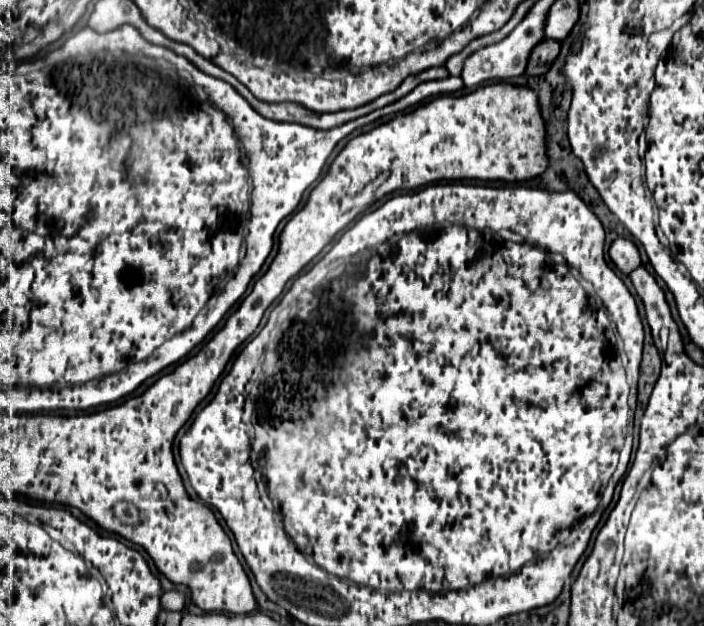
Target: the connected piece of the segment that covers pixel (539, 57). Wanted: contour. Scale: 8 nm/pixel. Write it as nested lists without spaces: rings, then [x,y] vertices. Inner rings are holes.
[[[543,40],[537,48],[533,48],[529,64],[527,64],[527,74],[531,76],[541,76],[547,72],[547,68],[553,64],[553,60],[561,52],[561,42],[557,40]]]

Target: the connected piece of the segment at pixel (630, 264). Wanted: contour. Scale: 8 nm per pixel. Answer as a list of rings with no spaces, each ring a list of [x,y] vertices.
[[[617,238],[611,248],[609,248],[609,256],[615,262],[615,266],[623,272],[623,274],[631,274],[633,268],[641,266],[641,258],[639,258],[639,250],[637,246],[627,240],[627,238]]]

